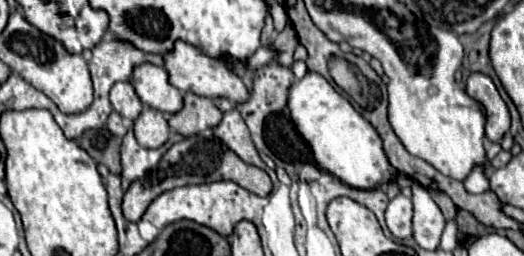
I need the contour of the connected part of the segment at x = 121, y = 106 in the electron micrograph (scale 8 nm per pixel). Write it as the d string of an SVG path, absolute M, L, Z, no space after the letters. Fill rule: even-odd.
M120 81L112 85L110 103L116 113L120 113L124 119L130 119L130 121L134 121L142 111L142 101L134 93L134 87L130 81Z

